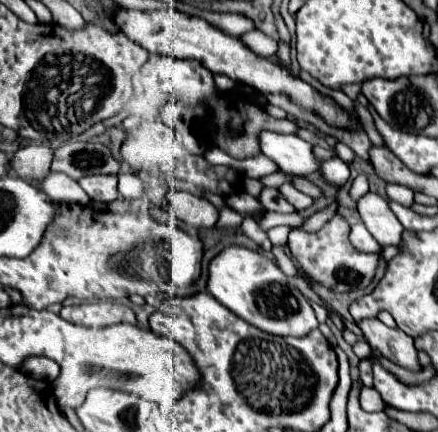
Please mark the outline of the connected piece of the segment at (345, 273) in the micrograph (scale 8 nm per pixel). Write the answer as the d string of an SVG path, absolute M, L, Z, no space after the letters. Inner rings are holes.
M335 216L329 220L319 232L303 232L291 230L289 234L289 250L297 266L313 280L323 284L333 292L353 292L359 288L367 288L377 274L381 264L381 254L365 254L357 252L349 242L349 224L343 216Z

